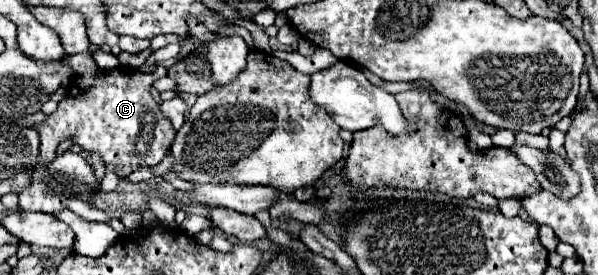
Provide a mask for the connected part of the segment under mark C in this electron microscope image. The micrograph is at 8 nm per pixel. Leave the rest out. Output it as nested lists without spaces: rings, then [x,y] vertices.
[[[96,64],[90,72],[82,72],[78,80],[70,82],[70,90],[58,104],[58,110],[36,128],[40,136],[40,162],[50,164],[58,144],[64,138],[72,138],[84,150],[98,152],[104,158],[104,164],[112,164],[120,178],[142,166],[160,164],[170,150],[176,132],[150,94],[150,88],[158,78],[160,76],[152,72],[142,74],[132,68],[100,70]]]

